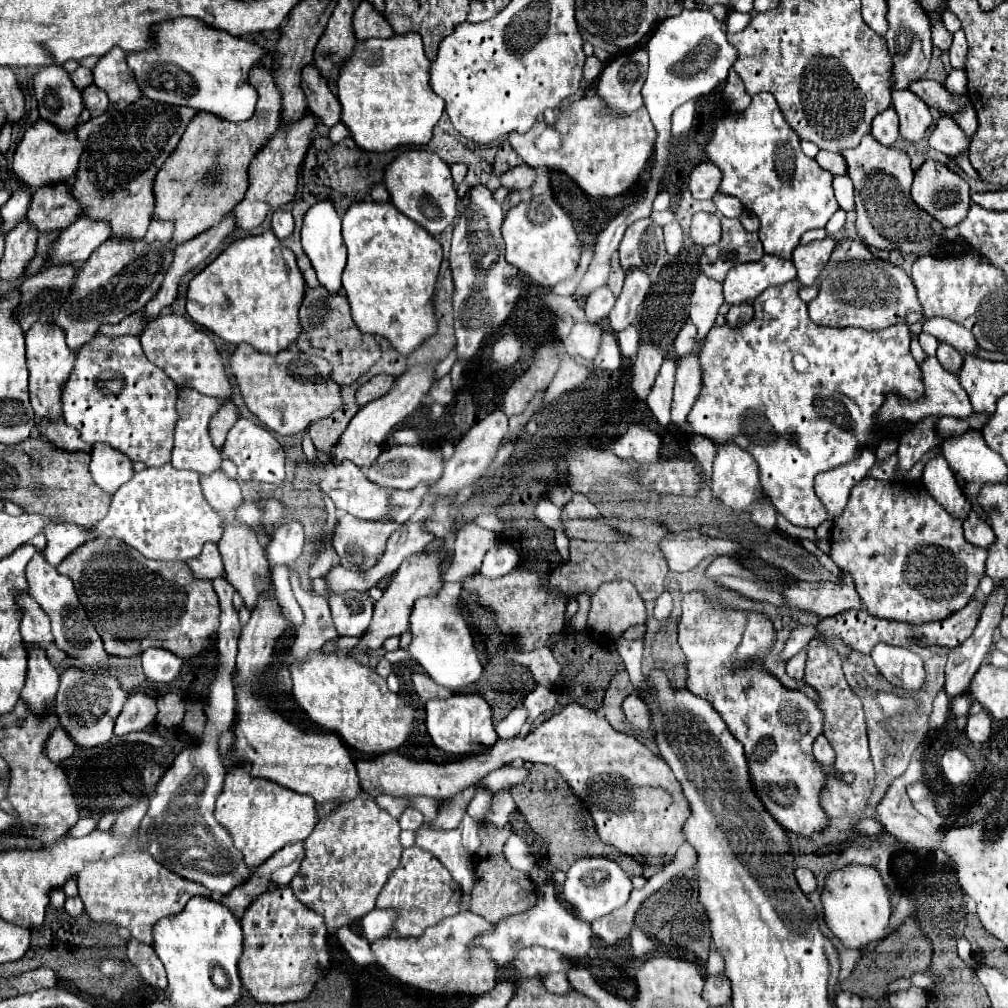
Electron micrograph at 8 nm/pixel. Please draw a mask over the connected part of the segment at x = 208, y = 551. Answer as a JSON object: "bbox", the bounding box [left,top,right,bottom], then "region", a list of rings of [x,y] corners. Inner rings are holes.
{"bbox":[188,543,224,579],"region":[[[206,543],[202,553],[196,559],[192,559],[188,563],[188,567],[192,569],[194,577],[198,577],[198,579],[216,579],[216,577],[224,575],[222,557],[214,543]]]}

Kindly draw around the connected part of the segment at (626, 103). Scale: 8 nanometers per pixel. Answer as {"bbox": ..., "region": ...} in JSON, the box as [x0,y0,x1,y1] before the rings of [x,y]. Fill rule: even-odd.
{"bbox":[596,49,646,117],"region":[[[634,49],[606,63],[598,77],[596,95],[606,103],[612,117],[626,117],[644,107],[640,91],[646,81],[646,69],[646,49]]]}

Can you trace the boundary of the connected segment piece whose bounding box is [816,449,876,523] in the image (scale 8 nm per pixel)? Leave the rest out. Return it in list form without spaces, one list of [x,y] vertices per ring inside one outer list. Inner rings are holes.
[[[864,449],[862,455],[852,463],[840,465],[838,469],[830,469],[816,477],[816,495],[828,511],[830,523],[836,521],[838,515],[842,515],[842,509],[846,507],[852,487],[868,477],[868,471],[872,469],[874,461],[876,455]]]

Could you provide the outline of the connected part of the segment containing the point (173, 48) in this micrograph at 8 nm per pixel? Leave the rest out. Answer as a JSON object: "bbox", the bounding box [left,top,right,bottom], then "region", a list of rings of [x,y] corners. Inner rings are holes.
{"bbox":[128,17,264,121],"region":[[[180,17],[158,25],[154,29],[154,49],[130,53],[128,67],[138,81],[140,93],[148,99],[208,111],[226,121],[246,121],[254,115],[258,99],[256,89],[248,83],[248,71],[260,57],[264,57],[260,45],[230,37],[222,29],[206,29],[194,17]]]}

